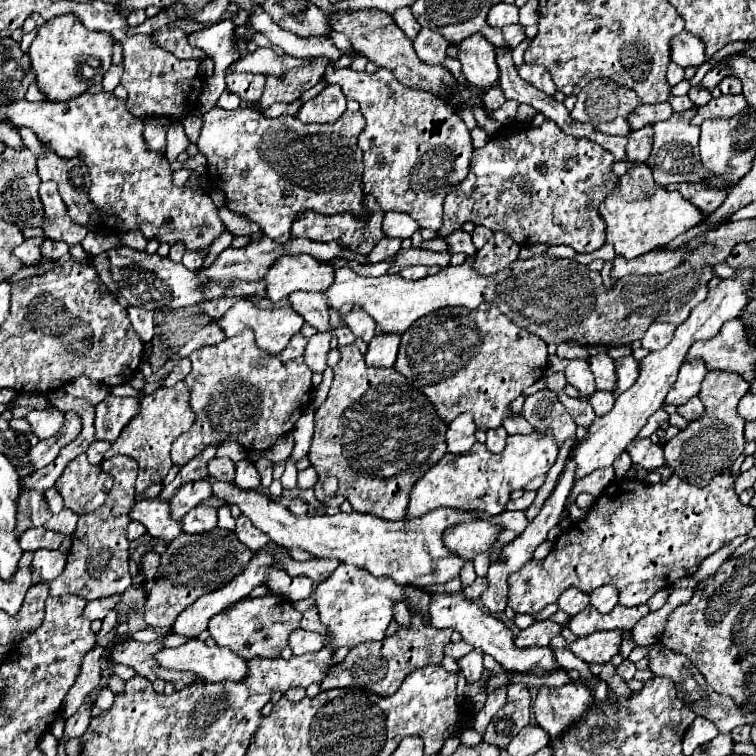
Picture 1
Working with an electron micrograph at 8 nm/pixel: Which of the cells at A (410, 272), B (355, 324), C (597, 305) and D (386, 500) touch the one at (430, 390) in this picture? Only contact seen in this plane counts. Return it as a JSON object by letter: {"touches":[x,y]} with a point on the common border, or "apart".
{"A":"apart","B":"apart","C":{"touches":[477,307]},"D":{"touches":[422,392]}}

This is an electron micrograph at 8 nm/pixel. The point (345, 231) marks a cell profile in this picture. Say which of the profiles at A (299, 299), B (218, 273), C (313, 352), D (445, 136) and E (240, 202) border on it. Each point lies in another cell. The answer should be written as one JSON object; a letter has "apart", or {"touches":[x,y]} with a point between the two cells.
{"A":"apart","B":{"touches":[330,241]},"C":"apart","D":{"touches":[376,201]},"E":{"touches":[334,215]}}

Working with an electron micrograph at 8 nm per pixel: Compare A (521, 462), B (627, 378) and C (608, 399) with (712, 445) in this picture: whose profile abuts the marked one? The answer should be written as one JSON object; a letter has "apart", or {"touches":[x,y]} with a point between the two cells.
{"A":"apart","B":"apart","C":"apart"}

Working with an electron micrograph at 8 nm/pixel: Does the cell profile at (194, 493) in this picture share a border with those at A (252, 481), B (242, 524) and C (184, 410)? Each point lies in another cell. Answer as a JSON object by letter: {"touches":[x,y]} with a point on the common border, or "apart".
{"A":"apart","B":"apart","C":"apart"}

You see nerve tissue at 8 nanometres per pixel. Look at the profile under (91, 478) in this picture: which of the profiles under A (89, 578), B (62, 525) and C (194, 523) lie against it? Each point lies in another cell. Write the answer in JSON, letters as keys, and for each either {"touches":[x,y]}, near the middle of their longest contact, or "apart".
{"A":{"touches":[107,494]},"B":{"touches":[72,510]},"C":"apart"}

